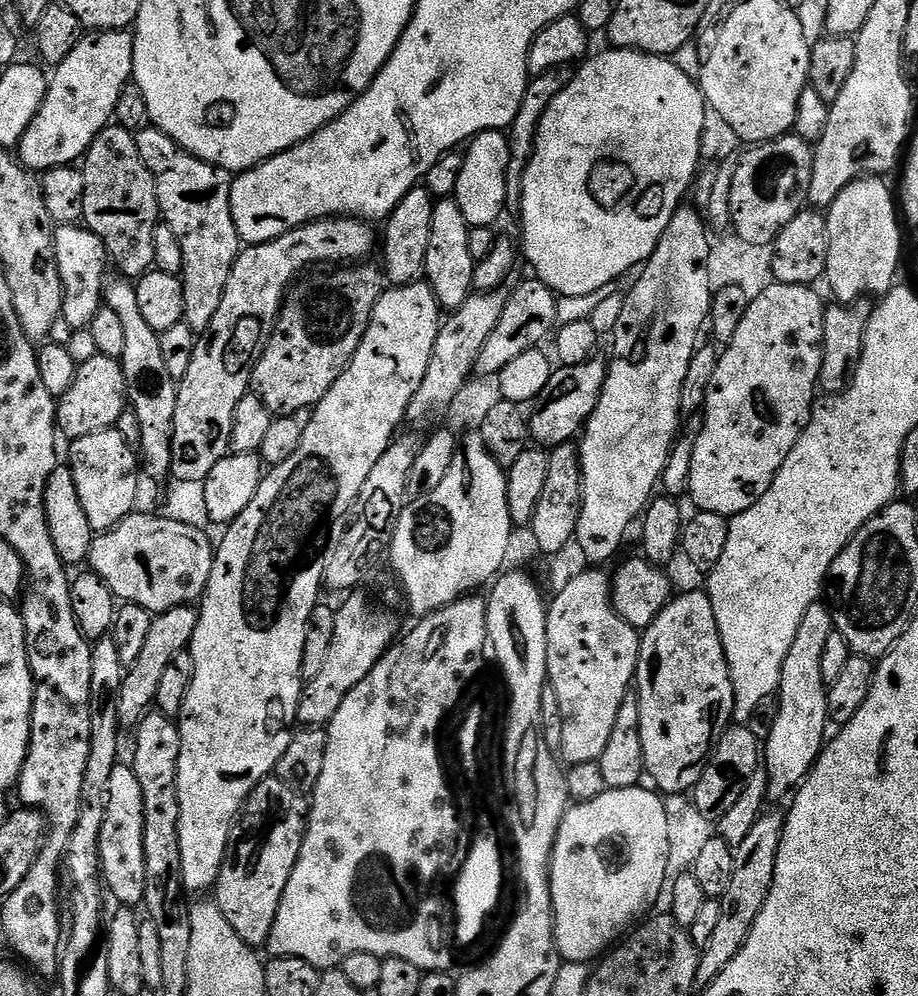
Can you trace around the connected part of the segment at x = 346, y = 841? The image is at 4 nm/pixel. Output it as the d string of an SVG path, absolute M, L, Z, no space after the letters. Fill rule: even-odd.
M469 594L455 600L453 604L446 605L445 608L440 608L436 612L430 612L427 616L417 619L415 621L416 625L408 633L405 631L393 643L392 647L385 652L384 657L374 666L374 670L370 670L370 674L366 674L366 678L362 678L362 682L358 682L358 686L354 686L354 690L350 690L350 694L346 694L346 698L342 698L342 706L338 706L338 714L334 714L334 718L326 726L328 734L326 762L322 766L322 778L318 778L316 787L310 796L308 829L304 835L304 845L298 854L298 862L294 866L294 874L290 874L290 882L286 882L286 890L282 894L282 902L278 906L278 914L274 918L274 926L270 930L270 938L266 945L266 952L269 952L267 954L269 957L293 956L299 960L305 960L306 963L314 966L317 970L336 970L339 969L340 963L346 958L350 958L350 954L369 952L381 958L393 956L394 958L402 958L406 962L414 962L414 966L418 966L425 973L448 970L448 944L444 940L446 925L448 924L448 912L444 912L444 900L440 900L440 888L431 888L430 881L432 876L436 876L436 871L439 870L440 864L444 864L444 860L448 860L448 852L452 852L452 840L456 840L456 820L452 817L452 804L448 804L448 792L444 792L444 780L440 780L440 768L436 768L436 747L432 745L432 732L436 732L436 720L440 720L440 716L444 716L444 708L448 708L448 704L452 704L452 700L456 700L456 692L460 692L460 687L464 685L464 680L468 680L468 676L472 676L472 672L476 672L477 666L482 666L486 662L484 651L487 653L490 648L488 638L488 606L483 599L479 600L478 597L479 595Z

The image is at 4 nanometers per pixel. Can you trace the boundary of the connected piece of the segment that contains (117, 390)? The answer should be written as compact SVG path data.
M95 356L90 362L79 365L76 377L66 390L64 396L59 397L56 405L56 426L61 437L71 442L78 438L86 438L86 434L98 434L107 428L115 428L118 418L129 407L126 394L126 378L122 374L119 360L109 356Z

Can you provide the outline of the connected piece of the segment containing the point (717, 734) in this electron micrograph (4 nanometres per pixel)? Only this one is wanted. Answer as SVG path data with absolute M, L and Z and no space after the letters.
M707 591L673 595L658 614L658 618L654 618L654 622L650 622L650 626L643 629L634 692L640 701L645 773L650 780L652 776L651 783L661 793L691 793L702 778L704 768L709 764L719 739L733 723L734 686L730 682L730 670L726 654L722 650L722 638L718 634L718 621L714 618L714 606Z

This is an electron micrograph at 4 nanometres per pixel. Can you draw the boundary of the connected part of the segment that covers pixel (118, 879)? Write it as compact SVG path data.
M124 762L117 763L114 774L110 774L110 794L106 802L106 818L102 818L102 834L100 835L100 874L105 889L112 891L112 896L120 906L143 905L146 894L146 858L142 854L142 826L144 811L142 810L142 786L138 786L138 778L134 770Z

